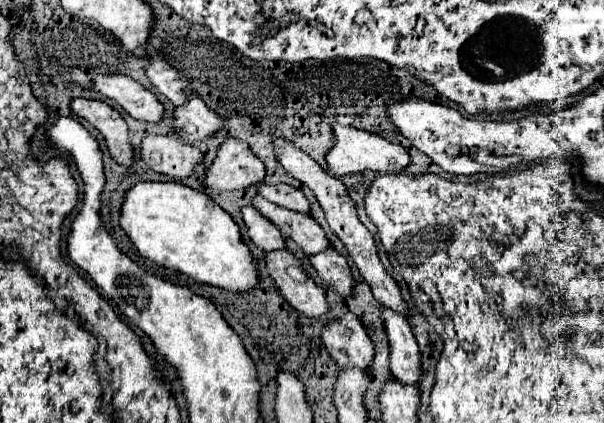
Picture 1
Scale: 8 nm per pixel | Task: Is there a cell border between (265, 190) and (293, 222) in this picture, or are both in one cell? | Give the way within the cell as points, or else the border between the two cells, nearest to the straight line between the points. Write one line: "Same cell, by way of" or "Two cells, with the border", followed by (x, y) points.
Two cells, with the border (258, 193), (280, 207), (309, 214)

